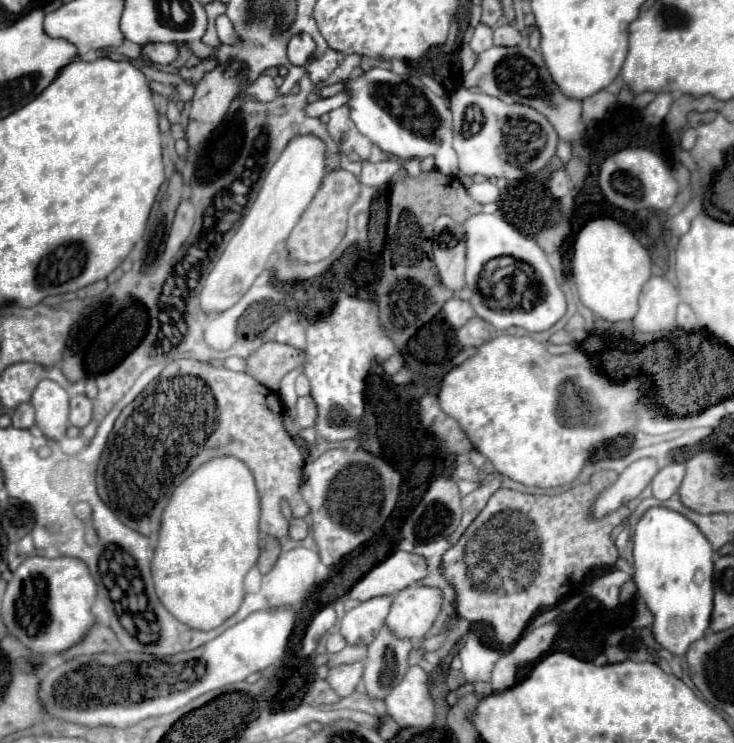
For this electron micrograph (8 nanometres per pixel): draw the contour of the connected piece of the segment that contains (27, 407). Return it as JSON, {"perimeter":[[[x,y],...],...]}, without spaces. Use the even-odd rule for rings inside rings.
{"perimeter":[[[30,402],[20,404],[20,406],[12,412],[12,426],[24,428],[24,430],[28,430],[30,426],[34,426],[34,408],[32,408]]]}

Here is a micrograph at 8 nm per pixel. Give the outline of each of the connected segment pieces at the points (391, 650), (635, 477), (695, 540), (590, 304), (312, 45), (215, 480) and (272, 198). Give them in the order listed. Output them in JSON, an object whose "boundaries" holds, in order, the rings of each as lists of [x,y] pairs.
{"boundaries":[[[[386,626],[368,644],[364,684],[366,694],[372,700],[384,700],[408,670],[408,654],[412,650],[410,640],[398,640]]],[[[654,458],[636,460],[620,474],[620,478],[610,488],[606,488],[596,498],[596,502],[592,506],[592,514],[604,516],[608,512],[614,512],[622,504],[628,504],[630,500],[640,496],[640,492],[652,482],[652,478],[656,476],[658,470],[660,470],[660,466]]],[[[650,508],[638,522],[634,532],[634,582],[638,588],[638,598],[646,602],[648,610],[654,616],[652,634],[654,640],[674,656],[684,656],[696,640],[704,638],[710,628],[710,614],[714,610],[714,586],[712,586],[712,570],[714,570],[714,550],[710,542],[702,536],[702,532],[682,514],[672,512],[668,508]]],[[[612,218],[590,220],[576,236],[572,274],[578,296],[586,308],[608,322],[632,320],[638,312],[638,296],[646,280],[652,276],[652,260],[634,234]]],[[[298,34],[288,44],[288,58],[294,66],[306,66],[316,50],[316,42],[308,34]]],[[[212,458],[174,490],[170,504],[162,514],[158,548],[152,560],[156,594],[174,618],[194,630],[214,630],[232,614],[236,614],[244,600],[244,576],[260,556],[258,518],[260,502],[252,472],[238,458]]],[[[300,134],[292,138],[282,156],[270,168],[264,178],[262,190],[258,192],[254,204],[244,216],[240,228],[228,242],[224,254],[216,262],[214,270],[208,274],[206,284],[200,292],[200,306],[204,312],[222,312],[234,306],[246,290],[254,284],[254,280],[262,274],[268,264],[268,258],[276,250],[280,242],[284,242],[292,228],[298,224],[300,216],[312,202],[320,182],[326,174],[326,142],[316,134]]]]}

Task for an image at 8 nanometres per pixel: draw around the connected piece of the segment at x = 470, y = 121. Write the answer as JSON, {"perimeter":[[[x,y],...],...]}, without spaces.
{"perimeter":[[[460,88],[450,98],[450,110],[454,114],[454,150],[458,152],[462,174],[482,174],[514,182],[544,170],[556,154],[558,134],[534,108],[504,104],[494,96]]]}

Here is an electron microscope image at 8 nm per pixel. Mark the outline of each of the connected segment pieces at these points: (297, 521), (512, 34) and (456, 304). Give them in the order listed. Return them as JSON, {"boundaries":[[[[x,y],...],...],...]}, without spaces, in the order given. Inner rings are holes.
{"boundaries":[[[[288,518],[290,520],[290,538],[292,540],[302,540],[308,534],[308,524],[302,518]]],[[[512,24],[494,30],[494,46],[518,46],[520,42],[522,42],[522,34]]],[[[450,298],[446,304],[444,304],[444,318],[448,320],[448,324],[452,328],[460,328],[462,324],[466,324],[470,318],[474,318],[474,308],[470,302],[466,300],[460,300],[460,298]]]]}

